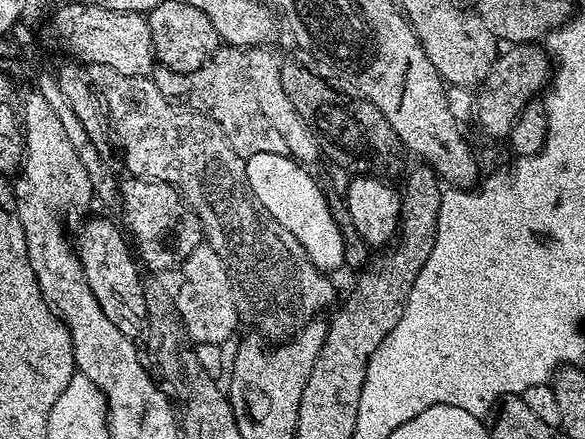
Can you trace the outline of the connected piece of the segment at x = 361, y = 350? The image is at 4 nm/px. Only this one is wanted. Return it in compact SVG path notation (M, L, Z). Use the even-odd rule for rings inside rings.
M419 166L411 173L406 189L402 191L399 245L396 251L393 255L384 255L370 262L359 277L357 287L347 299L345 296L343 305L331 316L329 331L314 371L316 391L358 391L362 371L367 371L372 353L379 349L380 343L400 321L408 295L432 253L442 191L438 189L440 181L431 167Z

